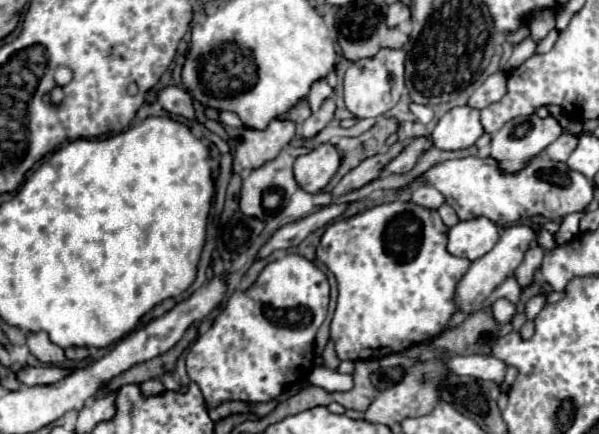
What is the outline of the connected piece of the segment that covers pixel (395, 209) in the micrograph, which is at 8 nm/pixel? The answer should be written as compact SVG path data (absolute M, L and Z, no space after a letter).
M400 200L328 224L316 248L316 258L336 276L340 288L338 306L330 326L336 356L340 360L380 360L430 340L448 326L456 312L454 290L458 280L470 268L470 260L450 256L446 250L446 232L448 228L436 210Z

